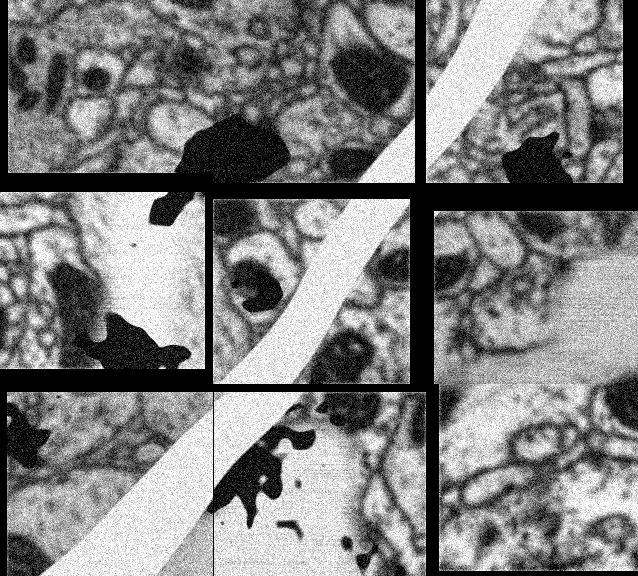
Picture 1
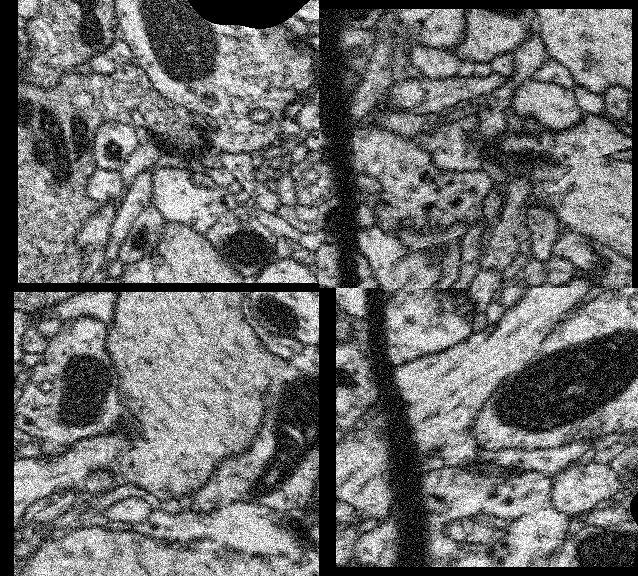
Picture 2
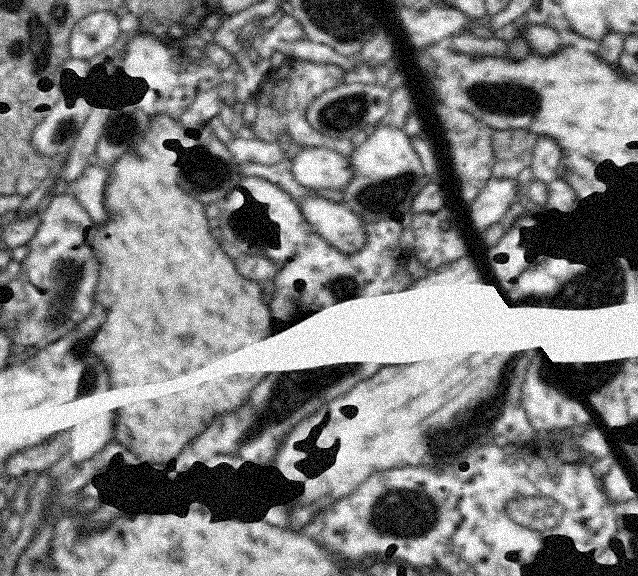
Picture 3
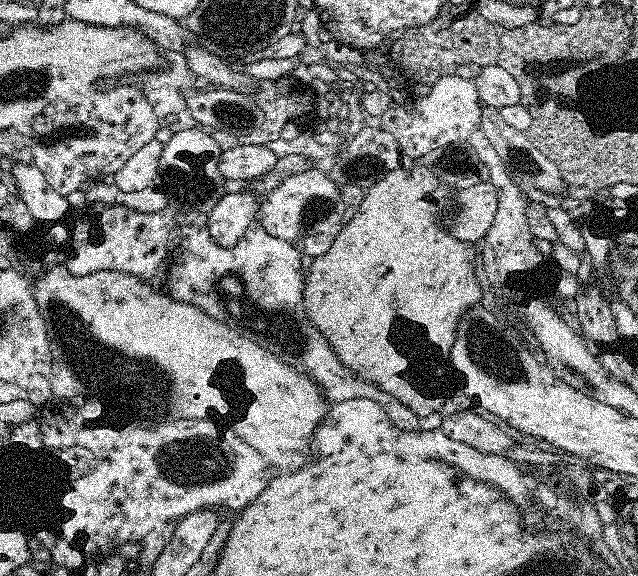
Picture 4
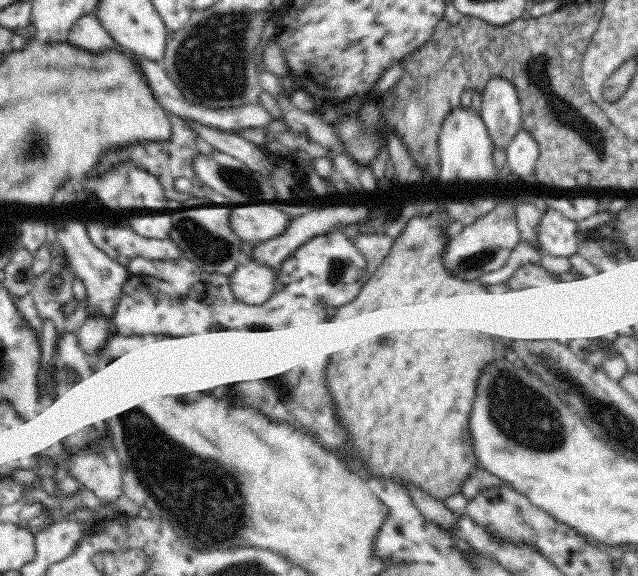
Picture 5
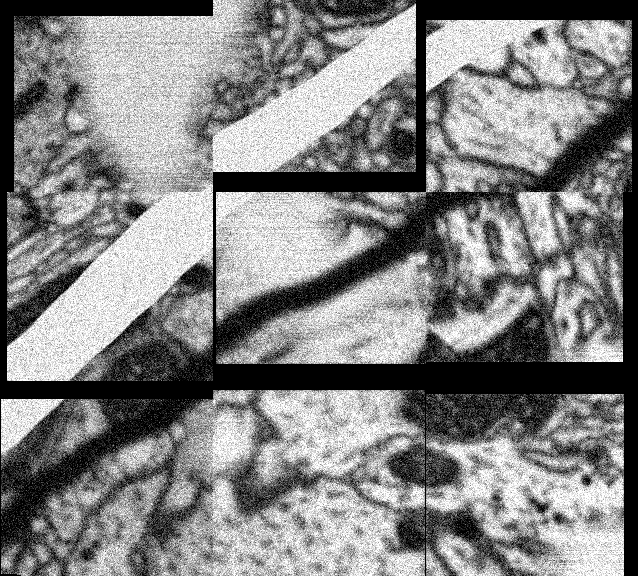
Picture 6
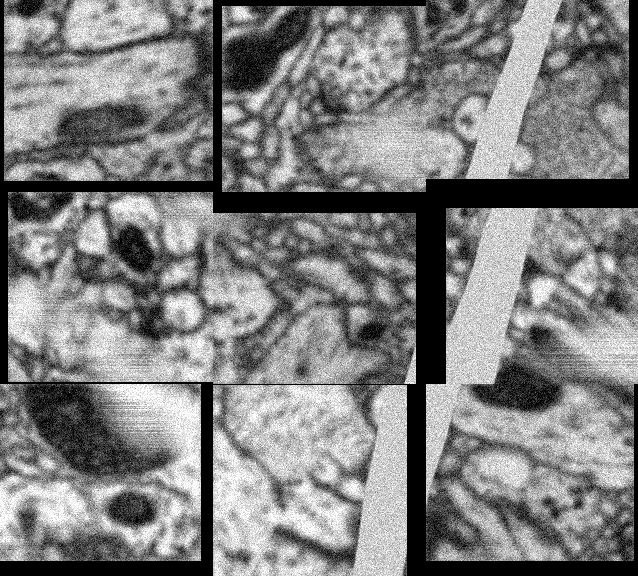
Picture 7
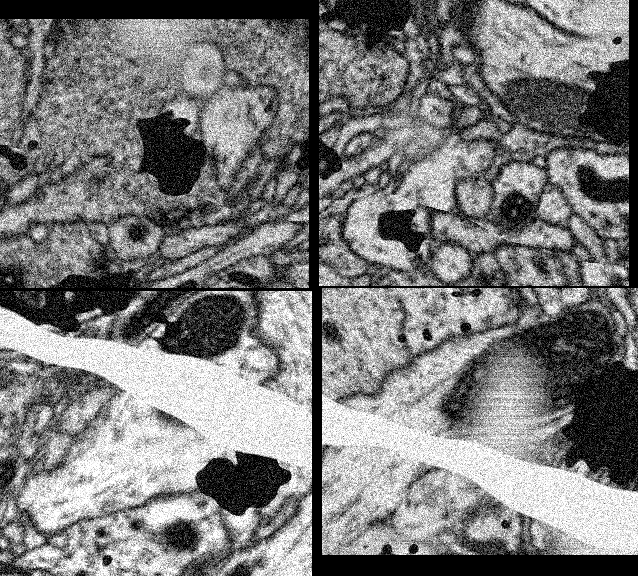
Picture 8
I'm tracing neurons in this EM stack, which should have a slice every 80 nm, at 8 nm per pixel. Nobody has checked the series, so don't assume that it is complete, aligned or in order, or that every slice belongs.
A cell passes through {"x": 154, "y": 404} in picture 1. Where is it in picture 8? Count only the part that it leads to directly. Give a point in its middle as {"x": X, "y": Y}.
{"x": 337, "y": 319}

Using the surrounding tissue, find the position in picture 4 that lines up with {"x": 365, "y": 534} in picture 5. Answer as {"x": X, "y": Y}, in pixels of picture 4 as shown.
{"x": 313, "y": 423}

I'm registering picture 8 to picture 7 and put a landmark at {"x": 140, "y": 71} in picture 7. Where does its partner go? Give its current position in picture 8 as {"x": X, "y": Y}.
{"x": 538, "y": 52}

